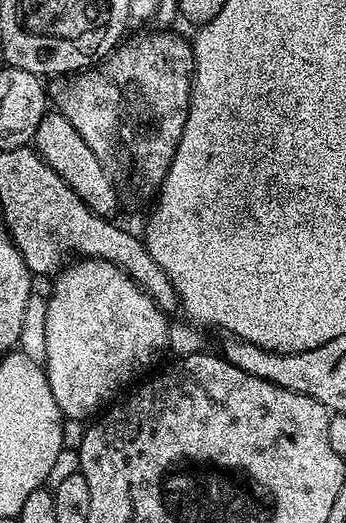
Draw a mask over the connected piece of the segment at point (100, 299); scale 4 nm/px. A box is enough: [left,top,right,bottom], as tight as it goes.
[42,258,169,421]

